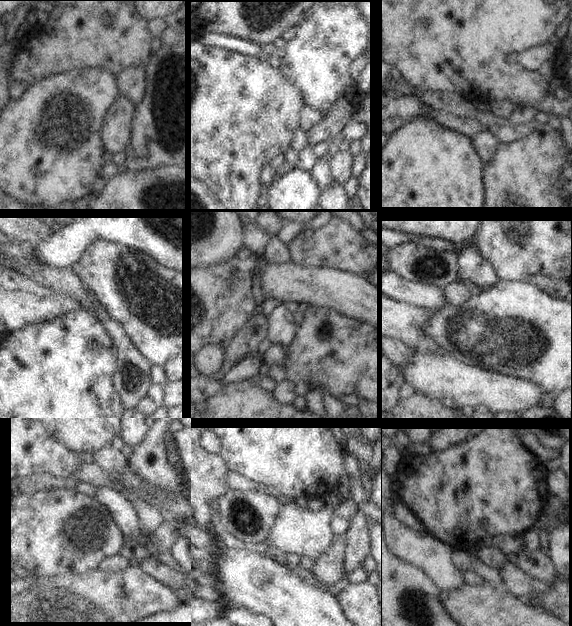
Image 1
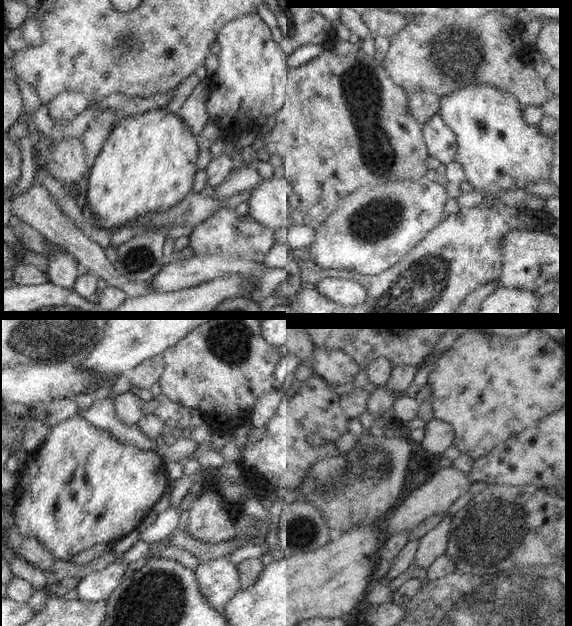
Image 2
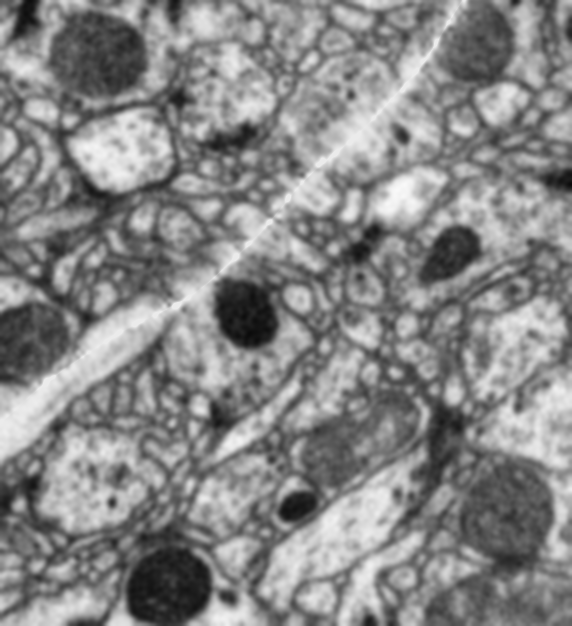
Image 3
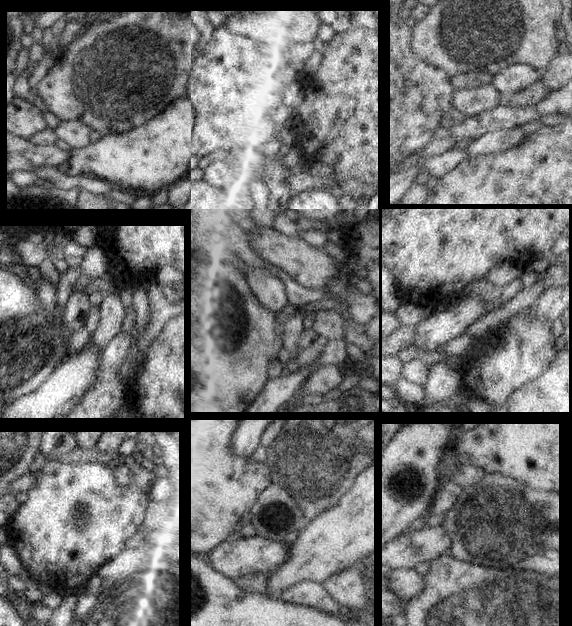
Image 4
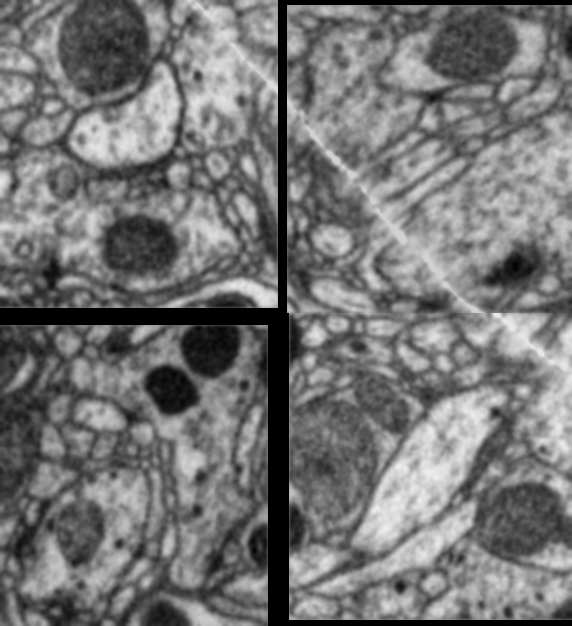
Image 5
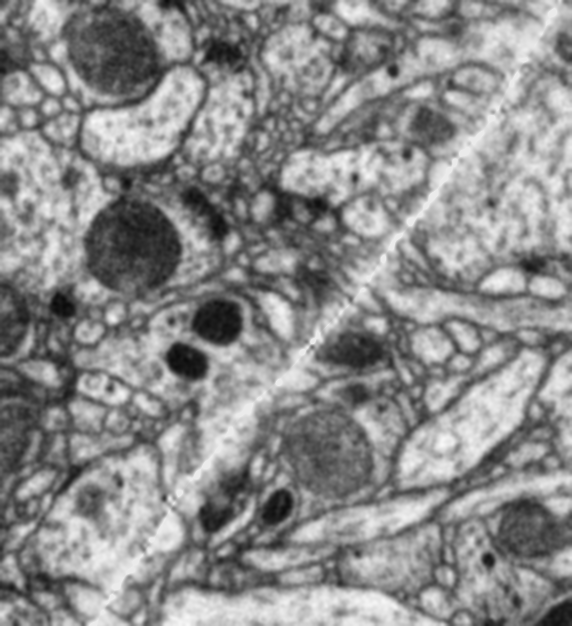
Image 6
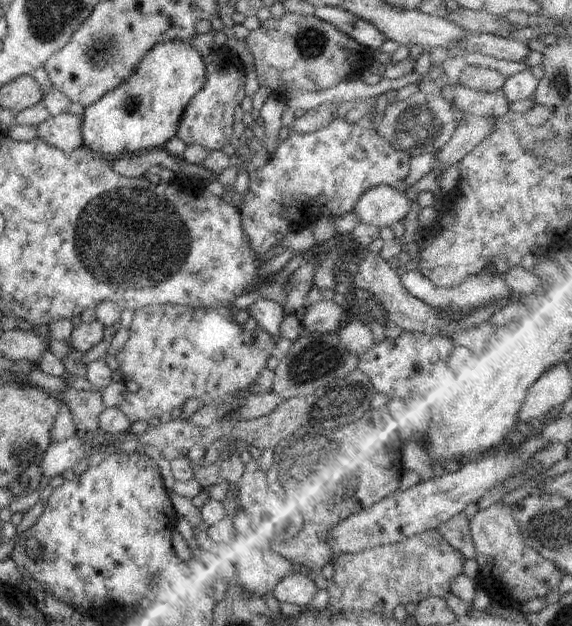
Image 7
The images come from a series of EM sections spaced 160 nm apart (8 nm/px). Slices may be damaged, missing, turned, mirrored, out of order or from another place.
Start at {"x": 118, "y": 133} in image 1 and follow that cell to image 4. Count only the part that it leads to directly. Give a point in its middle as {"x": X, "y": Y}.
{"x": 471, "y": 101}

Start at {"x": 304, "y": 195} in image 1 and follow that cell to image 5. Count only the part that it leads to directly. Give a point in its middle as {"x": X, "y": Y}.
{"x": 331, "y": 240}

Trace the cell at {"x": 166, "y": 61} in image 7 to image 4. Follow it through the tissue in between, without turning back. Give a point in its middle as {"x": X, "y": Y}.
{"x": 154, "y": 155}

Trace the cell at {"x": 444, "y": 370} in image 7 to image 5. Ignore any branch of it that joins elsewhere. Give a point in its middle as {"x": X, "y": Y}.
{"x": 433, "y": 336}

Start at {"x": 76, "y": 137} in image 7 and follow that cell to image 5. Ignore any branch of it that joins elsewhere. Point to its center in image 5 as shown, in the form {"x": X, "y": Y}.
{"x": 39, "y": 131}

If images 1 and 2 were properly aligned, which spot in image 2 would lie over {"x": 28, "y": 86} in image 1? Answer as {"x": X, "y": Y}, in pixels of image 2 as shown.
{"x": 522, "y": 97}

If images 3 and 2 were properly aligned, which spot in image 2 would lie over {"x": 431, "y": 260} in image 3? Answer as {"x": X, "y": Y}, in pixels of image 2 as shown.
{"x": 407, "y": 288}

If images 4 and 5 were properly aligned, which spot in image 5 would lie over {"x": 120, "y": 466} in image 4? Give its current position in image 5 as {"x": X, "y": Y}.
{"x": 120, "y": 469}

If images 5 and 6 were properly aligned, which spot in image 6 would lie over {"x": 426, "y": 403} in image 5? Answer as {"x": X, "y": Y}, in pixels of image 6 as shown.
{"x": 423, "y": 410}

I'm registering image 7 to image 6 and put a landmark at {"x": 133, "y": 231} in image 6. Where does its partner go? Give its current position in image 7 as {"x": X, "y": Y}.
{"x": 132, "y": 223}

